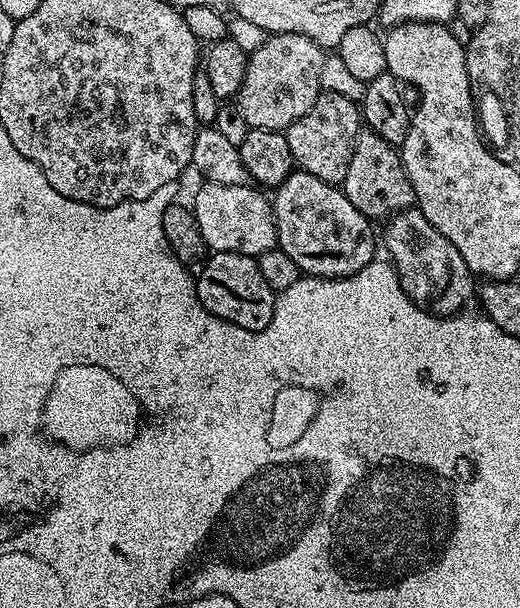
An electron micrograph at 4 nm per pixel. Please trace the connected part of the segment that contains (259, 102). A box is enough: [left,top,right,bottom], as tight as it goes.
[236,33,327,129]

